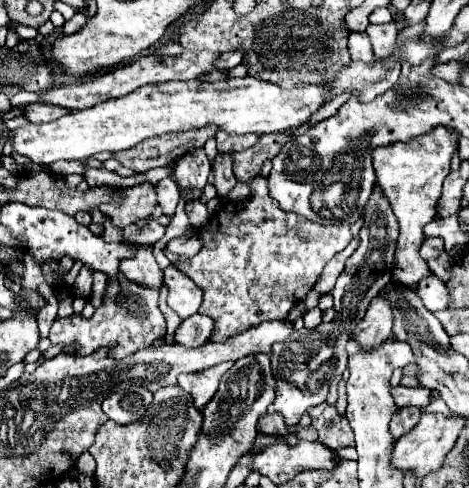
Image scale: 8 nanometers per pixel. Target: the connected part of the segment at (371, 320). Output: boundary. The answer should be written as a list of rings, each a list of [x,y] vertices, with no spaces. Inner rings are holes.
[[[376,294],[376,298],[372,298],[366,310],[366,316],[354,328],[352,338],[364,348],[374,348],[392,336],[392,326],[394,314],[390,310],[390,302],[382,298],[382,294]]]

